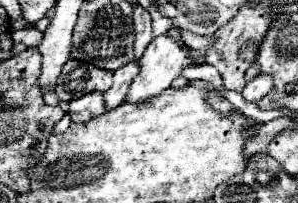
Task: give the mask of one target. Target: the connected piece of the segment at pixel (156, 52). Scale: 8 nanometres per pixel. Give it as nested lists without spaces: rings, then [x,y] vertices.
[[[169,35],[155,37],[139,61],[139,77],[135,77],[129,87],[127,103],[141,103],[159,95],[171,87],[183,69],[193,65],[197,65],[197,61],[177,39]]]

